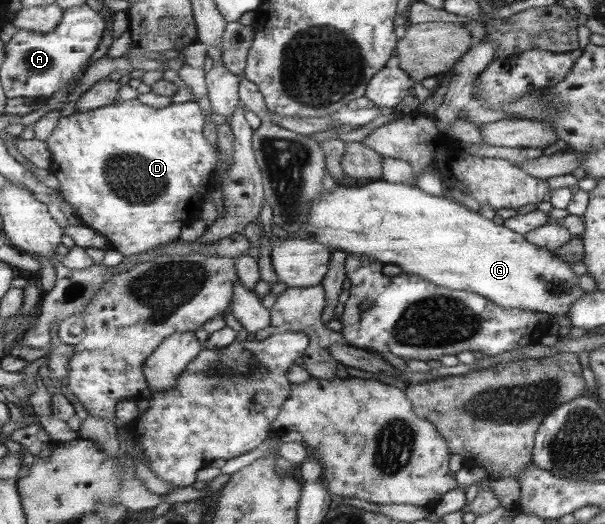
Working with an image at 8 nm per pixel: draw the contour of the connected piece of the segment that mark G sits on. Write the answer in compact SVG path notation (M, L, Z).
M376 179L370 180L367 184L358 187L336 186L333 189L333 192L326 192L313 201L309 215L307 215L307 223L303 225L303 229L301 230L310 231L314 235L313 240L327 245L328 249L331 249L332 252L334 249L342 249L342 251L346 251L348 255L356 254L360 255L360 257L378 259L378 261L384 265L400 265L404 273L418 275L418 277L430 281L430 283L438 285L438 287L478 293L478 295L486 297L488 300L504 307L504 309L528 309L532 312L536 311L548 313L552 316L556 314L558 316L567 317L570 306L586 296L587 293L582 287L580 287L580 283L578 283L578 275L574 273L572 263L568 263L566 259L558 257L556 253L552 253L552 251L548 251L548 249L540 248L539 245L528 241L528 238L524 234L516 233L516 230L508 229L508 226L505 226L504 224L498 225L498 223L494 223L491 219L482 217L477 211L472 211L470 208L454 202L454 200L444 198L444 196L440 197L436 194L426 193L424 190L418 189L411 183L399 184L384 179Z

